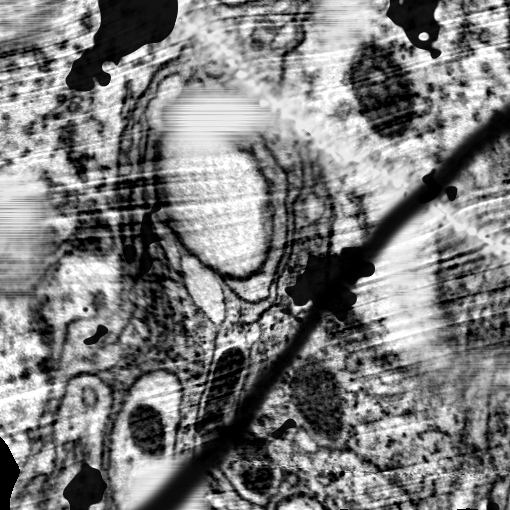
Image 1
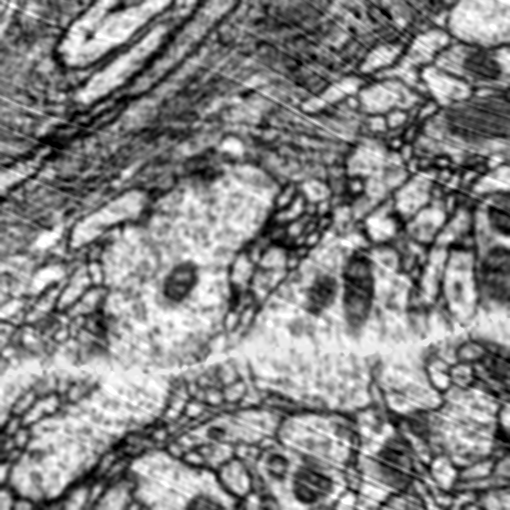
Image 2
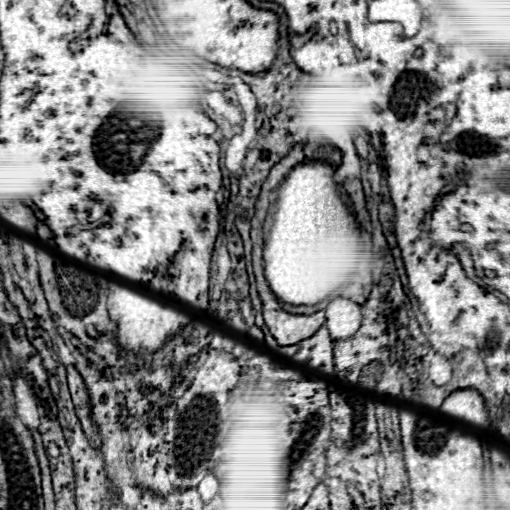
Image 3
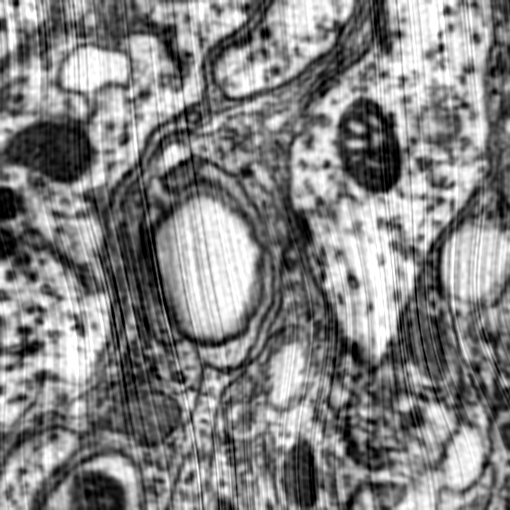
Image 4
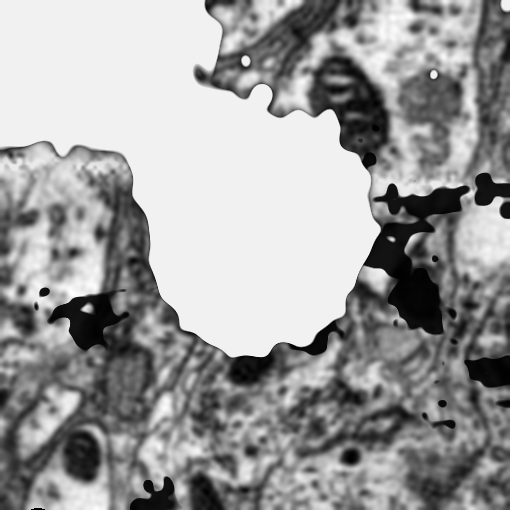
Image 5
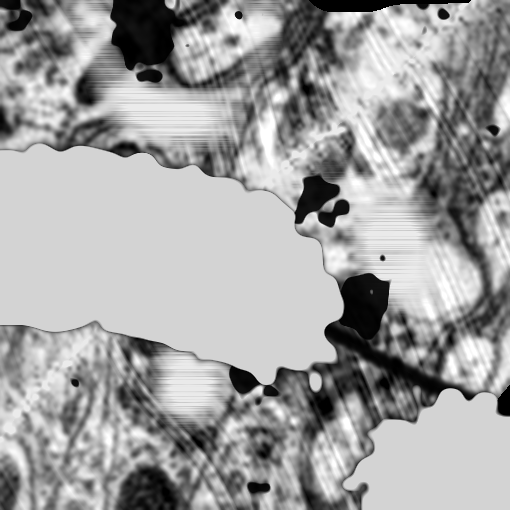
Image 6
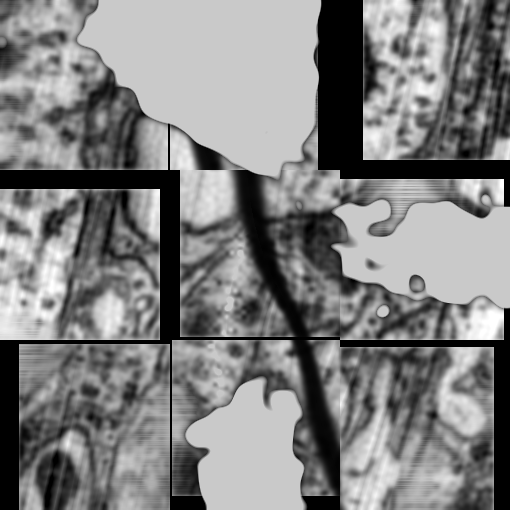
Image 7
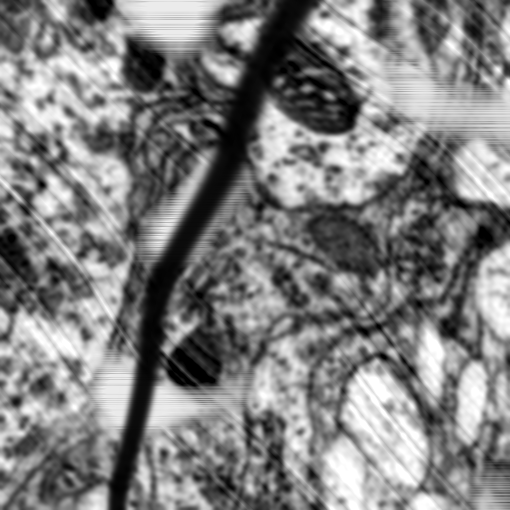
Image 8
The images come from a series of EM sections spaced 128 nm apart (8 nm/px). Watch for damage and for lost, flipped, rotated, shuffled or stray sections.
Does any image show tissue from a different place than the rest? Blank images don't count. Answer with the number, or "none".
2

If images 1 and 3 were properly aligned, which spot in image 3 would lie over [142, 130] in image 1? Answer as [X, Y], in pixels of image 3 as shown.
[366, 184]

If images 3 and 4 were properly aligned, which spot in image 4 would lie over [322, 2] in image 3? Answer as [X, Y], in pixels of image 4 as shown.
[176, 50]

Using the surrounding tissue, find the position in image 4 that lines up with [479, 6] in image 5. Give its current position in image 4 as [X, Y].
[481, 41]

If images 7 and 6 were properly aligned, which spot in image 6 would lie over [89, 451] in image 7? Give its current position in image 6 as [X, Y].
[26, 479]

